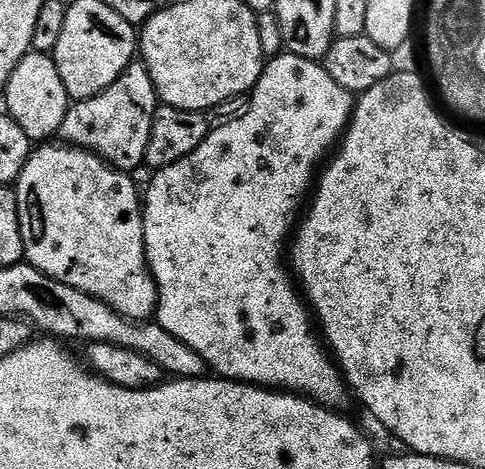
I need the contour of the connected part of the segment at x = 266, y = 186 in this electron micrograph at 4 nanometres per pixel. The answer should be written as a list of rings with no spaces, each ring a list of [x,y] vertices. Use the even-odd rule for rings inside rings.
[[[282,52],[277,57],[271,57],[263,65],[260,80],[254,85],[248,101],[250,103],[247,104],[243,114],[236,115],[231,122],[226,122],[223,126],[216,127],[215,130],[211,129],[207,133],[206,139],[188,156],[176,160],[170,166],[161,167],[155,173],[158,175],[151,180],[150,187],[144,190],[142,208],[144,244],[146,245],[147,264],[155,284],[158,286],[156,321],[165,330],[172,332],[172,336],[176,336],[176,340],[184,340],[184,344],[188,344],[188,348],[196,351],[215,375],[259,384],[267,388],[289,387],[294,392],[305,392],[311,399],[321,400],[326,404],[338,404],[334,402],[340,401],[345,394],[348,394],[347,383],[329,349],[324,345],[323,339],[312,321],[311,311],[308,309],[299,287],[292,281],[291,271],[289,269],[286,271],[282,267],[282,258],[284,262],[284,251],[287,249],[288,239],[291,237],[292,227],[295,225],[296,215],[299,213],[298,201],[301,200],[302,194],[309,195],[311,193],[316,182],[316,171],[323,165],[327,155],[335,149],[340,135],[349,125],[350,115],[354,113],[356,98],[350,91],[340,88],[340,84],[336,84],[336,80],[332,80],[332,76],[328,76],[326,67],[321,61]]]

